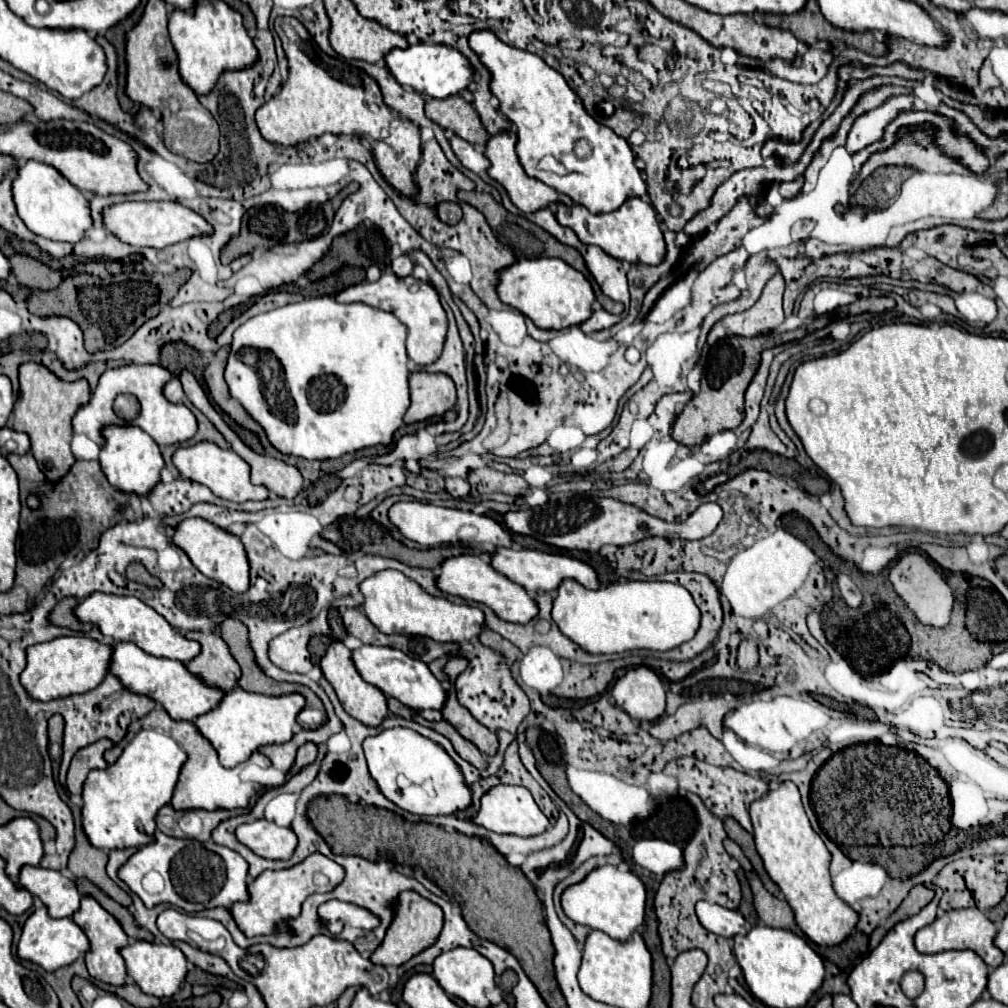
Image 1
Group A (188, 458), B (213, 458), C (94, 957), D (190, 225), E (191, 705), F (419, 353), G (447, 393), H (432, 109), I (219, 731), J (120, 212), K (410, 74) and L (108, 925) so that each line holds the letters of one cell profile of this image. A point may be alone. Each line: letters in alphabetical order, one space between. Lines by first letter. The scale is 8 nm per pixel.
A B
C L
D J
E
F
G
H
I
K

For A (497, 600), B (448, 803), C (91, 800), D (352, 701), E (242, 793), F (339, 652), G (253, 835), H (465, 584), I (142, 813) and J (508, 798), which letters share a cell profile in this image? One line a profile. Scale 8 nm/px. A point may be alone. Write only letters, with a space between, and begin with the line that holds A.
A H
B
C I
D F
E
G
J

